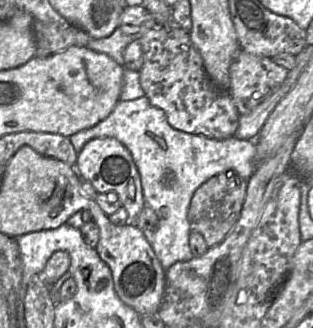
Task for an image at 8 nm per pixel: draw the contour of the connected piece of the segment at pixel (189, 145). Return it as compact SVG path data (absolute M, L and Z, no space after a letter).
M124 68L120 100L112 112L93 127L69 136L69 140L77 155L88 141L95 138L112 137L129 151L140 176L145 206L151 208L158 216L158 226L152 233L149 244L162 268L167 270L176 262L193 258L189 247L190 224L187 212L194 191L211 177L229 170L236 172L244 180L248 180L256 169L254 159L256 146L254 140L241 140L235 137L217 140L177 130L168 124L165 112L152 106L144 95L140 85L139 71Z

